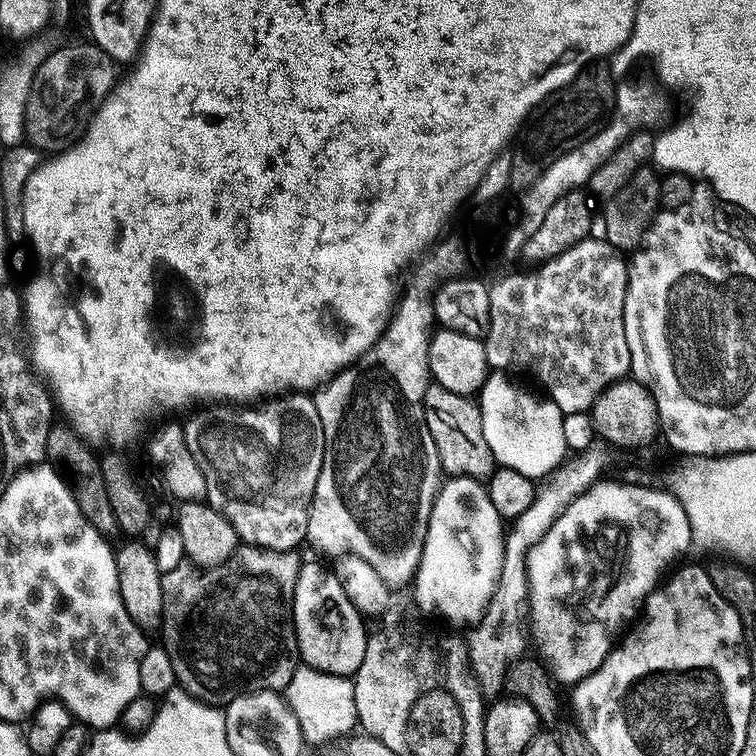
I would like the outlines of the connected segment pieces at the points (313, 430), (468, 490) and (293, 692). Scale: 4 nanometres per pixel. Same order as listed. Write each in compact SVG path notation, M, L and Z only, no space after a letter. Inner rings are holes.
M296 390L255 406L204 406L201 412L183 421L186 446L190 446L190 454L194 454L194 462L198 462L206 478L207 504L231 522L237 537L245 544L290 551L299 549L299 544L308 539L308 510L324 457L322 418L316 420L318 410L312 412L316 401L308 404L310 399L311 395Z
M453 476L445 479L436 493L436 500L428 514L428 529L424 534L424 545L420 564L416 567L416 604L424 612L437 612L452 624L471 626L480 620L494 592L504 556L505 521L501 520L494 502L490 502L487 487L470 476Z
M299 666L288 683L286 699L290 710L298 718L305 745L322 746L330 740L349 735L357 727L354 686L347 676L335 676L317 668Z

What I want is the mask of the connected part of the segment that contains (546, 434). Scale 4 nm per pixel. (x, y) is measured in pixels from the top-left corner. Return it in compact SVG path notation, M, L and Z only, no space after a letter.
M493 371L480 387L478 403L482 414L482 434L486 434L486 446L490 448L493 461L501 468L516 470L518 474L526 474L526 478L540 482L550 475L557 466L563 464L569 455L569 449L563 434L563 420L565 414L558 410L552 400L531 396L524 388L511 384L507 375L501 371Z

